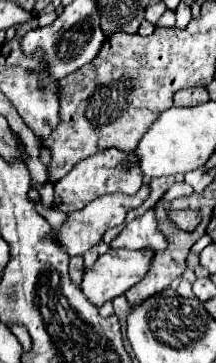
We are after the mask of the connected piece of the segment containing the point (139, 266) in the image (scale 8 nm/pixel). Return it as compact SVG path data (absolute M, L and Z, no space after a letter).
M143 247L143 249L111 249L105 255L99 255L93 269L85 271L81 291L89 297L89 301L93 305L99 307L105 301L111 301L111 299L123 295L133 285L137 285L147 275L147 269L151 267L153 255L155 255L155 251L151 247Z

